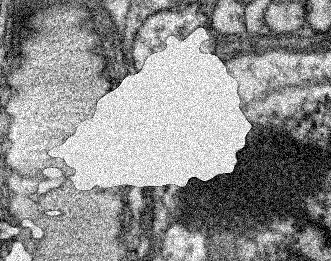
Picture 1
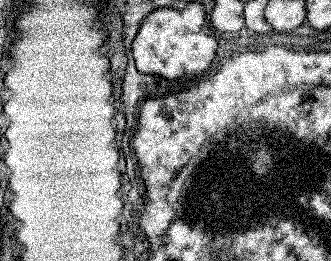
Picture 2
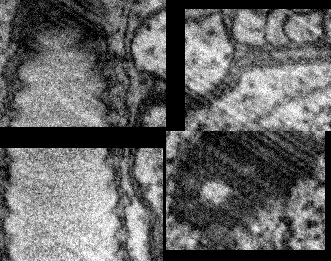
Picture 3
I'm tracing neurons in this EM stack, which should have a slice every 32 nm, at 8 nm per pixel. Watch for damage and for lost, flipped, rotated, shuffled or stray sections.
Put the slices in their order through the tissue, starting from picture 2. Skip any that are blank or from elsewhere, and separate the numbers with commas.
2, 1, 3

